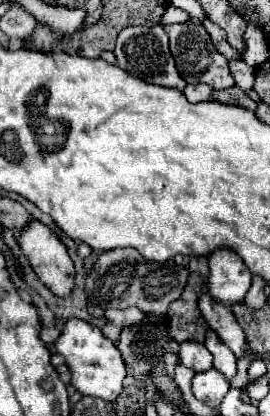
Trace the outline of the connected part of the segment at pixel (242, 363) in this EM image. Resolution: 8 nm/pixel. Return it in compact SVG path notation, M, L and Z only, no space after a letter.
M248 347L246 355L237 360L237 373L229 381L231 388L242 389L249 382L248 367L252 361L254 361L254 353L252 353L252 347Z

